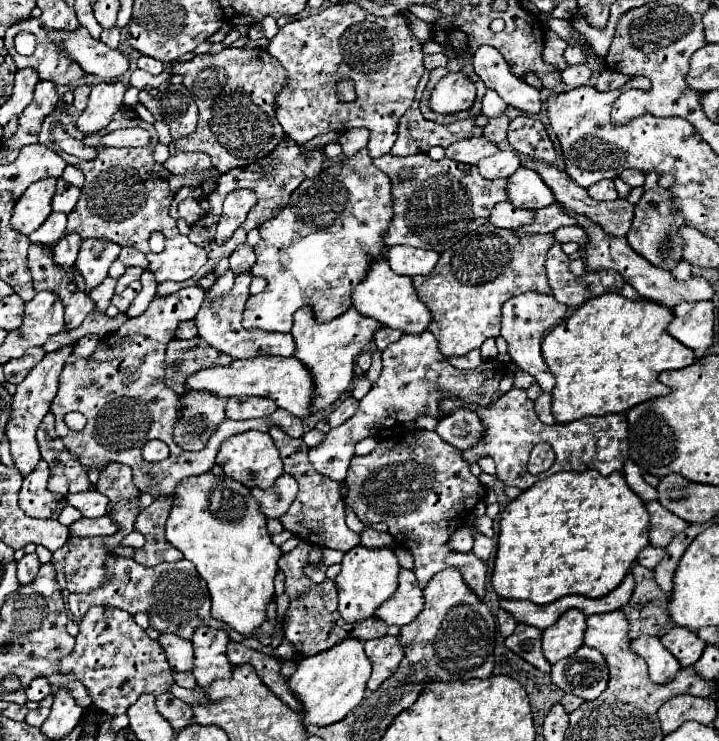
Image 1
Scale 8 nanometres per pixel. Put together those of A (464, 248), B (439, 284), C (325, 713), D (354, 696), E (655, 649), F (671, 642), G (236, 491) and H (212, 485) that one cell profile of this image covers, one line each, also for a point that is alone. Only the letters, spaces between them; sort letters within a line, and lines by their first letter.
A B
C D
E
F
G H

